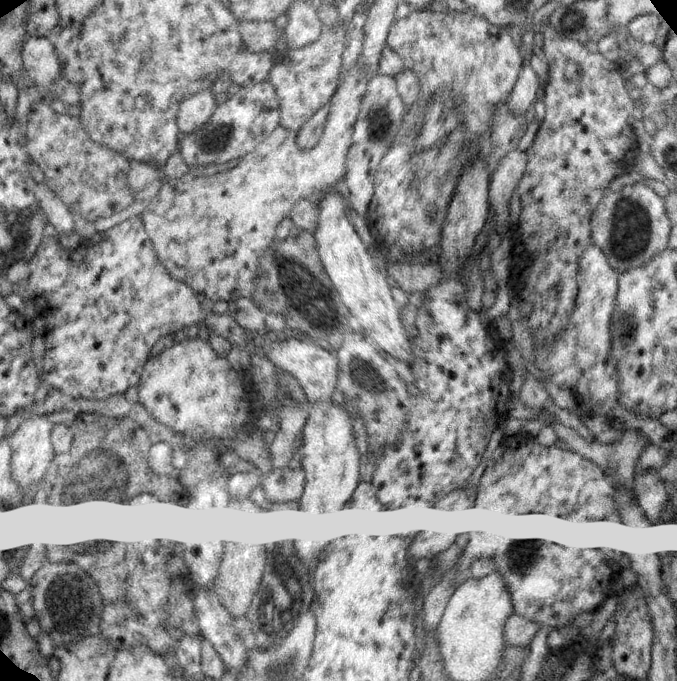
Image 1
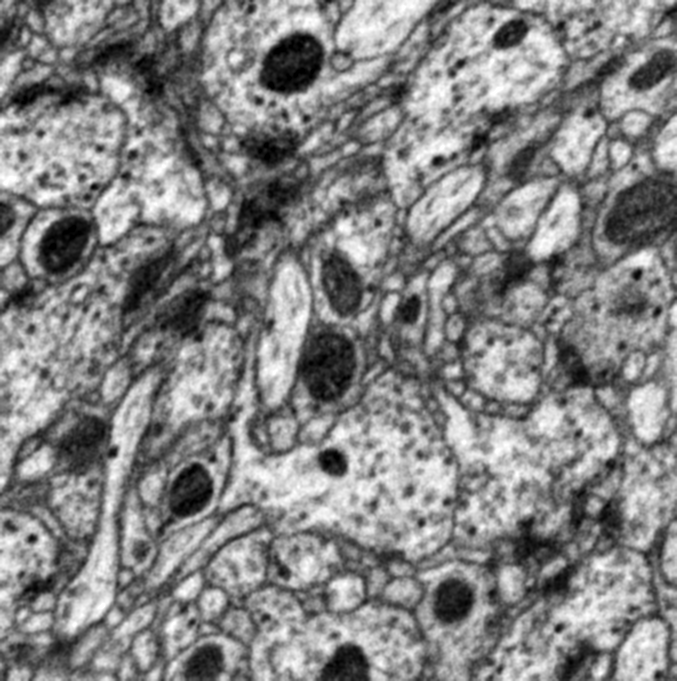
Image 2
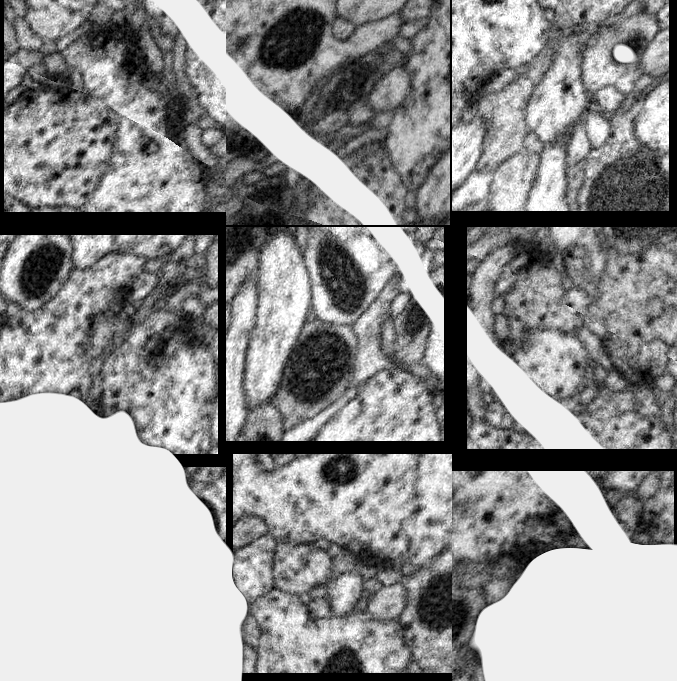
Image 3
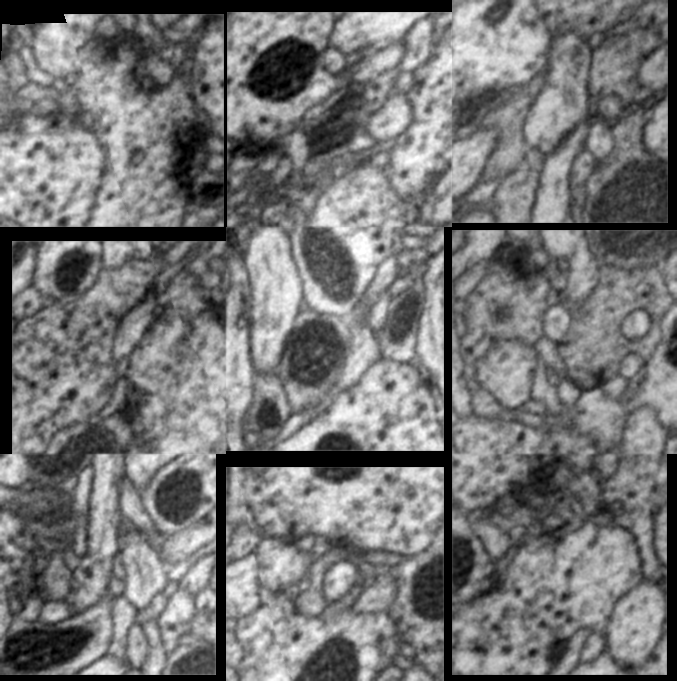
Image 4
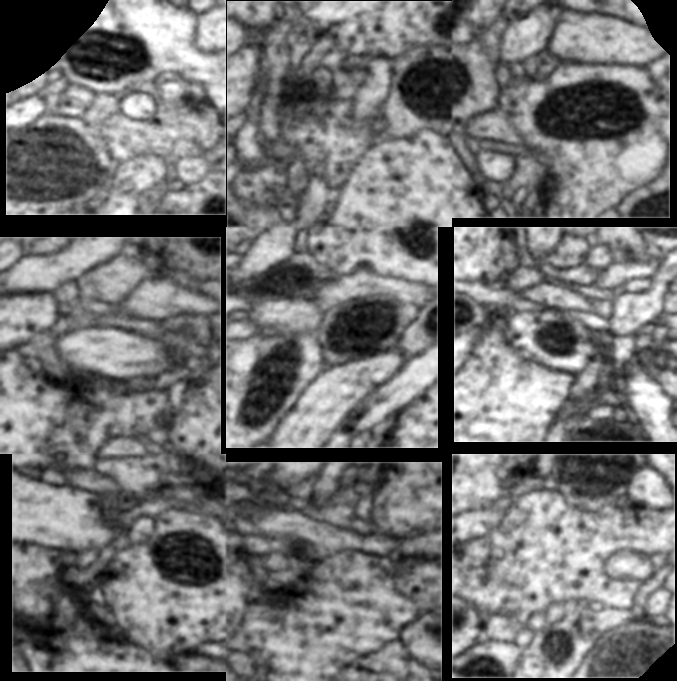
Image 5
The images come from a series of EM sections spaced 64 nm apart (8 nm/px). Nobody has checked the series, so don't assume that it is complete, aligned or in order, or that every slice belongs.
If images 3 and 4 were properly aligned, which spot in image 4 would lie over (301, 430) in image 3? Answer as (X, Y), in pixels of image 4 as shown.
(307, 415)

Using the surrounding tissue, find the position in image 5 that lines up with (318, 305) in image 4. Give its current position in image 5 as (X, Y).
(319, 354)

